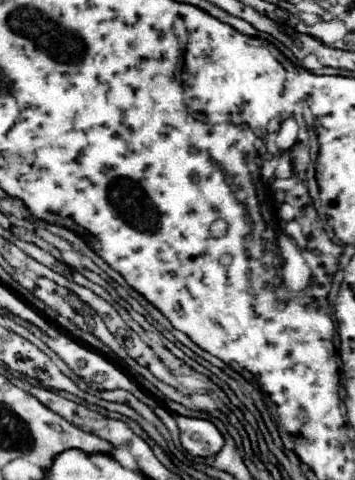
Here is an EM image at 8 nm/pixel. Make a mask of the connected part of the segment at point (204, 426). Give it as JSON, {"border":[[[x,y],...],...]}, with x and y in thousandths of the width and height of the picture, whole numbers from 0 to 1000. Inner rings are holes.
{"border":[[[487,863],[504,896],[510,896],[510,929],[538,946],[538,950],[594,950],[611,946],[628,933],[628,908],[623,900],[572,871],[527,871]]]}

